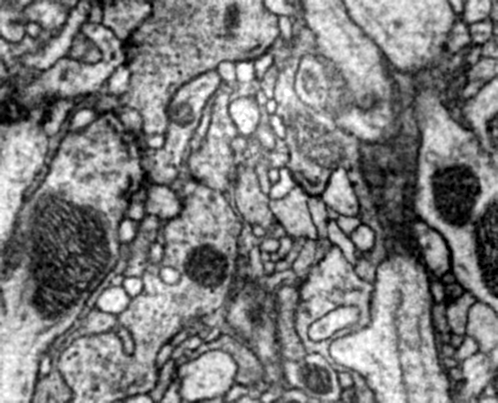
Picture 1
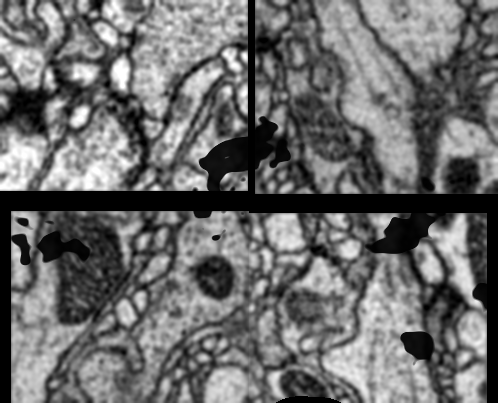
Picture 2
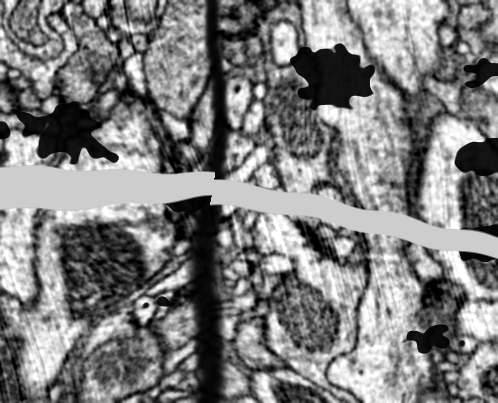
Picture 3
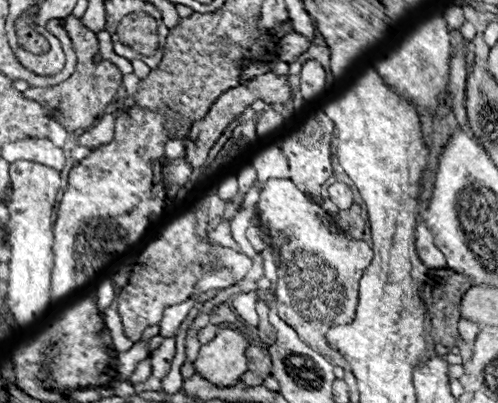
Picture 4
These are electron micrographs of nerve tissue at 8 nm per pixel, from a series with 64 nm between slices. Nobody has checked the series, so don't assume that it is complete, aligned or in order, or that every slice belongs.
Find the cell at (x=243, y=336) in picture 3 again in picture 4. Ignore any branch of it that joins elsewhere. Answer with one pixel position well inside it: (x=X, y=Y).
(x=268, y=334)

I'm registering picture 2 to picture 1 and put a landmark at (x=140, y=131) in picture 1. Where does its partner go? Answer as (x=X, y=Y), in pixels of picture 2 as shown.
(x=140, y=122)

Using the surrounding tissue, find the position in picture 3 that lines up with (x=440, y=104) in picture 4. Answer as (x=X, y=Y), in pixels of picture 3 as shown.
(x=434, y=104)

